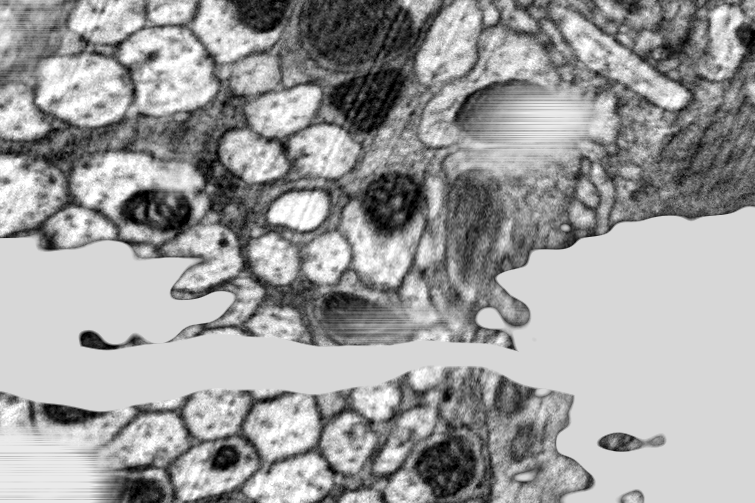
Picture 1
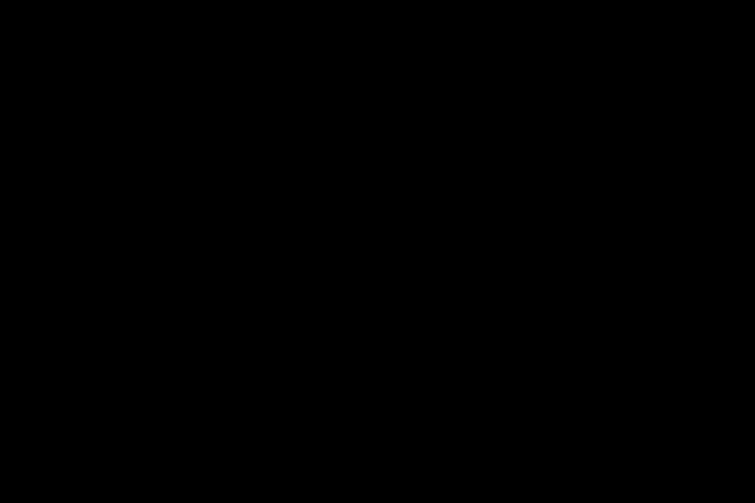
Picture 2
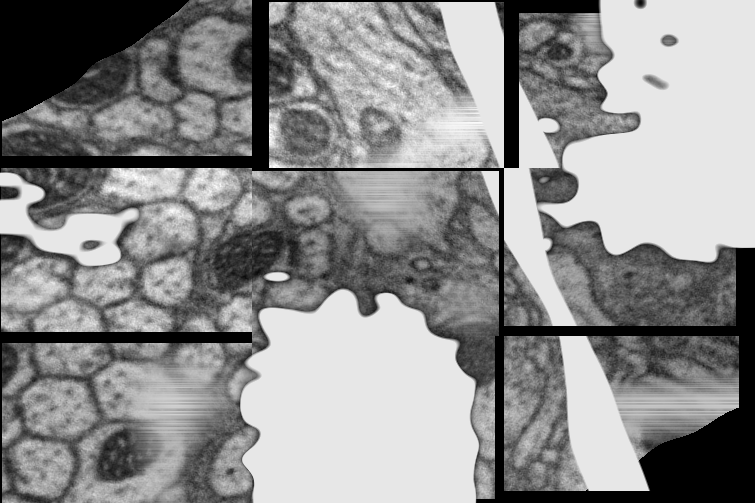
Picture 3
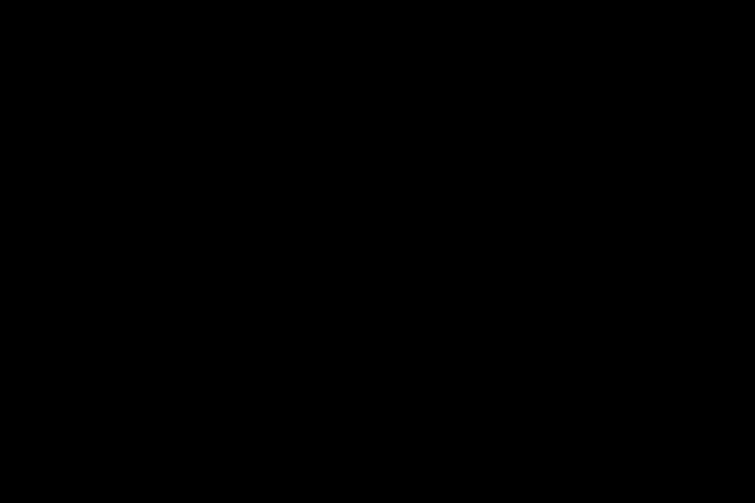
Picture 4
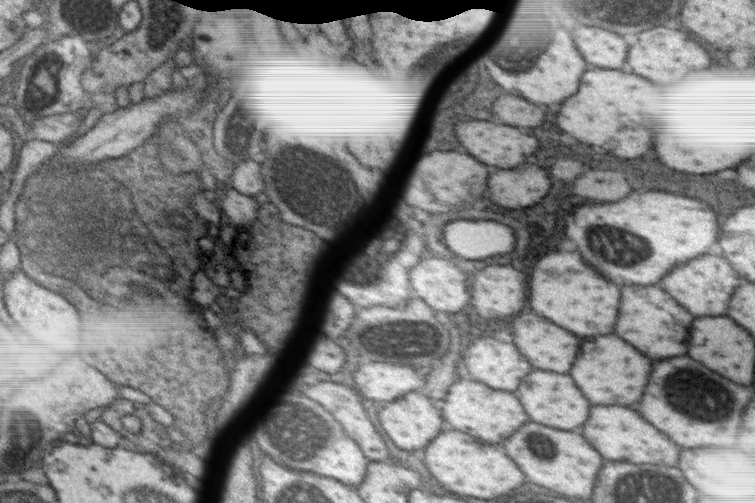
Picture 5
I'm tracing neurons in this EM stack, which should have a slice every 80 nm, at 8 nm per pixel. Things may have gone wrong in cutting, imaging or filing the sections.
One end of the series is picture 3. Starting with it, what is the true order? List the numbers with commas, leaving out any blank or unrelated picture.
3, 1, 5

